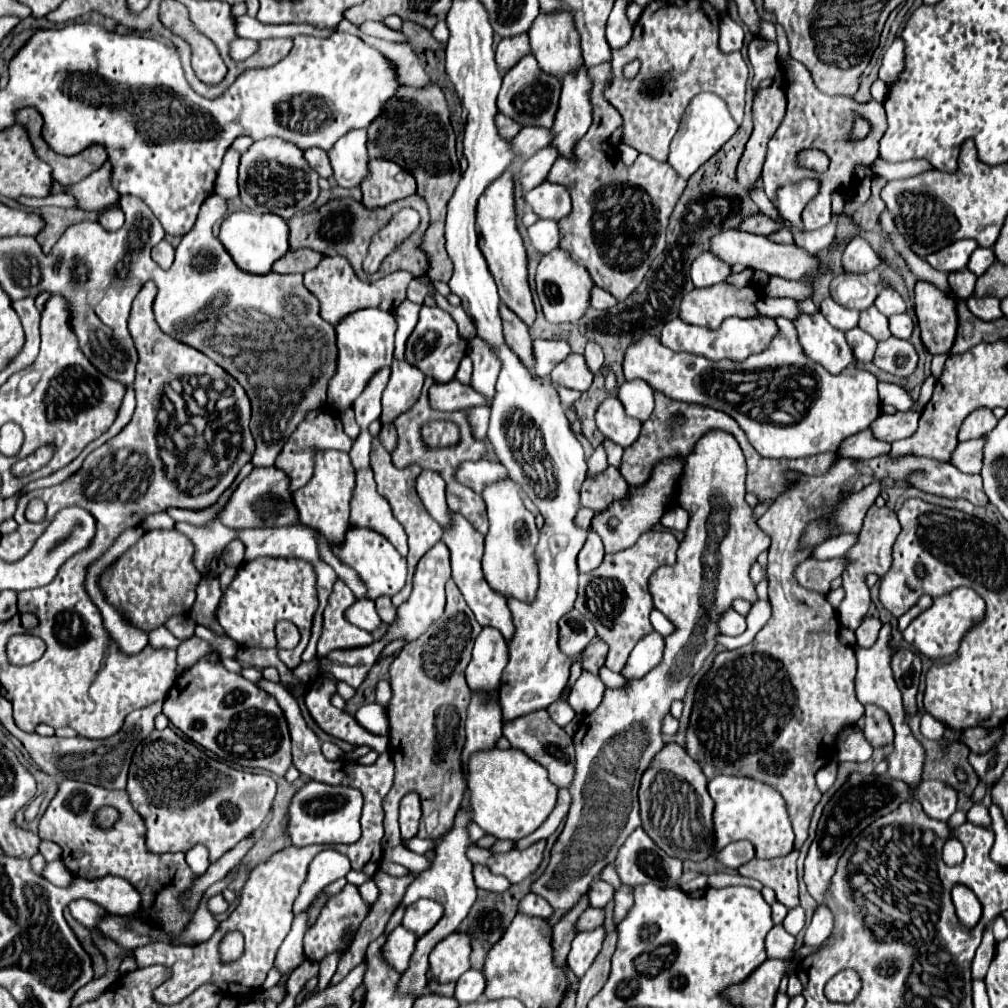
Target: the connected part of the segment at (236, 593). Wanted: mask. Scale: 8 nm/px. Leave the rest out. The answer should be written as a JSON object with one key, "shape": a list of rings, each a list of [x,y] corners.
{"shape":[[[253,559],[249,563],[243,563],[223,593],[221,599],[221,627],[229,633],[233,641],[237,641],[241,647],[263,647],[273,649],[277,647],[275,641],[275,623],[281,619],[287,619],[299,627],[301,641],[295,649],[285,651],[279,649],[277,657],[287,665],[289,671],[299,665],[301,653],[305,651],[309,637],[311,637],[311,623],[313,615],[317,611],[317,575],[313,571],[313,565],[305,563],[303,559]]]}

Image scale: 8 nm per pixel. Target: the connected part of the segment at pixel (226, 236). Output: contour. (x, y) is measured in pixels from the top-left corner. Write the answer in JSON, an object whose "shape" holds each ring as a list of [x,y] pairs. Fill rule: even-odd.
{"shape":[[[237,211],[223,221],[219,239],[225,245],[225,249],[231,253],[239,269],[249,273],[269,273],[271,265],[289,251],[289,225],[279,215],[271,215],[271,213],[259,215],[249,211]]]}

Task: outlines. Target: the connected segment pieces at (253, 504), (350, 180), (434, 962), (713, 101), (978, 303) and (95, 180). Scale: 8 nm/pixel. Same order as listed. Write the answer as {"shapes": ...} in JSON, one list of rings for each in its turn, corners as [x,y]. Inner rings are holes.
{"shapes":[[[[255,467],[249,477],[241,481],[227,507],[221,511],[219,521],[227,527],[251,529],[251,527],[285,527],[289,523],[301,523],[299,511],[289,491],[289,477],[277,467]]],[[[355,129],[341,137],[329,151],[335,179],[341,187],[359,187],[369,175],[367,131]]],[[[451,933],[441,939],[429,955],[429,965],[433,969],[433,979],[439,983],[457,981],[465,971],[471,969],[471,939],[465,933]]],[[[701,93],[695,95],[689,103],[689,107],[683,113],[681,119],[681,127],[677,131],[677,135],[671,141],[671,153],[669,153],[669,163],[671,167],[683,177],[689,179],[705,161],[709,161],[727,139],[733,137],[733,133],[737,131],[737,123],[733,121],[733,117],[729,115],[729,107],[727,103],[713,95],[713,93]]],[[[971,297],[967,301],[971,313],[975,313],[983,321],[997,321],[1003,317],[1001,311],[1001,301],[997,297]]],[[[107,161],[99,171],[93,171],[89,177],[79,181],[73,187],[73,193],[97,209],[103,209],[103,207],[119,201],[119,195],[117,195],[117,191],[113,191],[113,185],[111,185],[111,169],[113,167]]]]}

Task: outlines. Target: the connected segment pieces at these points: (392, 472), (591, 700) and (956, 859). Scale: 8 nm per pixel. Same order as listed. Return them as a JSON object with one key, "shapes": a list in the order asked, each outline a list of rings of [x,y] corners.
{"shapes":[[[[378,438],[373,440],[373,451],[371,451],[371,467],[373,467],[373,473],[375,473],[375,481],[377,481],[377,491],[383,495],[383,499],[387,499],[387,503],[391,505],[391,511],[395,515],[395,519],[403,525],[407,537],[409,537],[409,555],[407,555],[407,567],[409,567],[409,575],[407,575],[407,583],[405,587],[401,589],[401,593],[394,595],[391,600],[393,605],[398,608],[411,593],[411,579],[413,579],[413,573],[415,573],[415,565],[417,561],[435,545],[441,541],[443,537],[443,529],[439,527],[439,523],[427,513],[427,509],[423,507],[417,491],[415,491],[415,479],[419,477],[419,473],[423,471],[419,465],[409,465],[405,469],[397,469],[393,463],[391,463],[391,455],[389,451],[381,445]]],[[[583,670],[569,693],[567,703],[573,707],[575,713],[587,715],[601,703],[603,691],[605,691],[605,685],[599,679],[599,675]]],[[[954,837],[945,841],[942,851],[942,859],[945,859],[947,865],[959,865],[963,861],[963,845]]]]}

